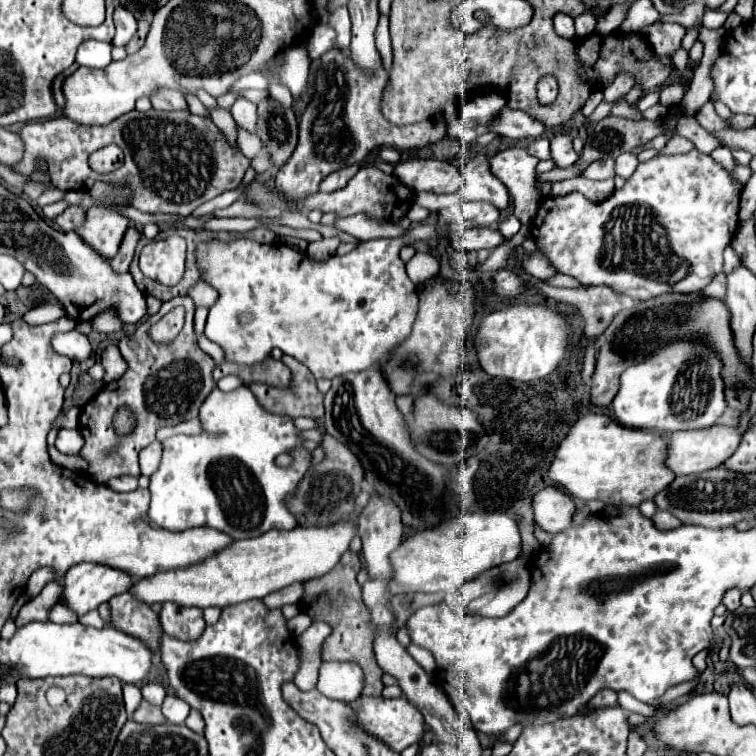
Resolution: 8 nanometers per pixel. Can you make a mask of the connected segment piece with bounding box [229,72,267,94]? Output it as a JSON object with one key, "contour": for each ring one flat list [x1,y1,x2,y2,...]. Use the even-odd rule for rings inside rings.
{"contour":[[247,74,245,78,239,78,239,82,237,84,233,84,231,88,229,88,229,92,233,92,233,94,237,94,237,92,241,92,241,90,249,90,249,88,257,88,257,90,267,90,267,78,263,76,263,74]]}

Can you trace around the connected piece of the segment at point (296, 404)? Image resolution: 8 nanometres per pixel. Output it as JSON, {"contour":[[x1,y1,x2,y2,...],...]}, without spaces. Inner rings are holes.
{"contour":[[293,356,281,358,285,366,293,372,293,388,283,392,269,392,269,388,263,388,263,384,251,384,255,398,259,404,269,412,281,412,291,418,297,416,309,416,309,418,323,418,323,394,317,390,313,374]]}

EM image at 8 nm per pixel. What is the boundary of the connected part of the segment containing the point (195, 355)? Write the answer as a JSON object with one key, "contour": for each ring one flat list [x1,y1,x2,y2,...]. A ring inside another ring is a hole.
{"contour":[[173,298,171,302,163,302,155,316,145,318,131,336,123,336,119,340,117,346,123,358,129,362,129,370,119,380,105,384,103,390,91,402,87,402,79,414,79,432,85,438,81,456,89,462,89,474,99,484,107,484,111,478,123,474,139,476,139,450,153,442,157,428,197,418,199,406,215,388,215,362,197,346,193,314,195,304,191,298],[175,306,183,306,187,310,181,334,171,344,155,344,147,330],[119,406,129,406,137,416,137,428,129,436,117,436,113,430,113,414]]}

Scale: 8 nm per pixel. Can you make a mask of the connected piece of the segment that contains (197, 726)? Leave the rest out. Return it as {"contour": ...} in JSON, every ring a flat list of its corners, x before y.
{"contour":[[193,708,193,710,191,710,191,714,189,714,189,718,187,718,187,722,185,722,185,726,187,726,187,728,191,728,193,732,203,734,203,716]]}

